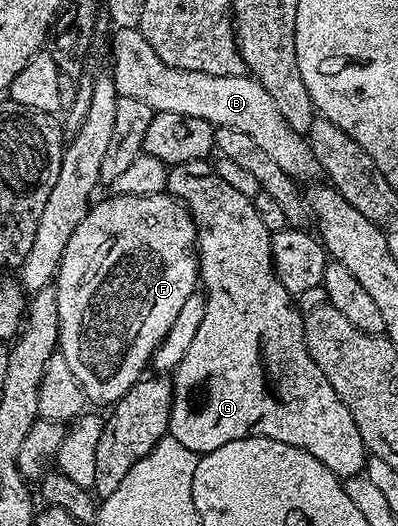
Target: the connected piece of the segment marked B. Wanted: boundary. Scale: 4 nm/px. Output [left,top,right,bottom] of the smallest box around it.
[110,28,321,179]

